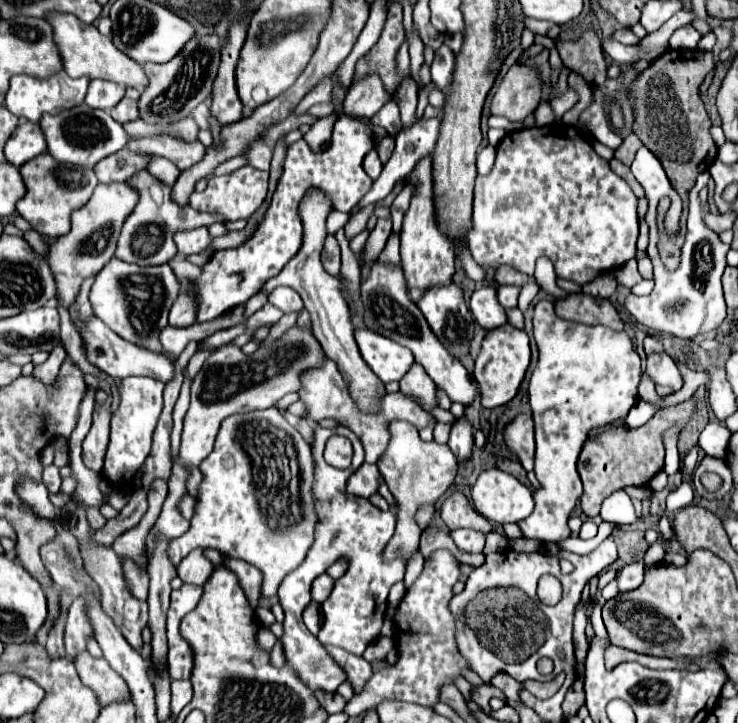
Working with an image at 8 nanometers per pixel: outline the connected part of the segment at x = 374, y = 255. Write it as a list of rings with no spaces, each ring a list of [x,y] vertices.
[[[378,219],[376,227],[370,231],[370,237],[366,241],[366,247],[360,253],[362,265],[368,265],[368,263],[372,263],[372,261],[378,259],[378,255],[384,249],[390,233],[392,233],[392,221],[390,219]]]

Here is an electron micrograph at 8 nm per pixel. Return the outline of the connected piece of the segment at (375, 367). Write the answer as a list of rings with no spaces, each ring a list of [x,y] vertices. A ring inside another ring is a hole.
[[[366,327],[356,329],[356,343],[360,347],[362,359],[380,377],[382,383],[400,381],[414,363],[412,351],[408,347],[402,347]]]

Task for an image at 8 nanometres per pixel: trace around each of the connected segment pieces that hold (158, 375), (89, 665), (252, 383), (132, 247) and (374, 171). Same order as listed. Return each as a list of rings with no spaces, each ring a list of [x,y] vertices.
[[[90,317],[88,323],[80,329],[82,337],[88,343],[88,361],[96,365],[100,371],[108,373],[112,379],[124,379],[130,375],[146,375],[152,379],[160,379],[162,383],[168,383],[174,379],[174,365],[162,355],[154,351],[146,351],[144,347],[138,347],[134,343],[126,343],[122,337],[118,337],[110,327],[106,327],[98,317]]]
[[[84,651],[82,655],[74,659],[74,663],[76,663],[82,683],[96,693],[98,703],[102,707],[130,699],[126,681],[116,675],[116,671],[106,663],[104,657],[96,659],[88,651]]]
[[[294,325],[288,329],[280,339],[274,341],[274,345],[260,347],[252,355],[244,355],[240,347],[234,343],[220,345],[210,353],[210,357],[204,361],[202,369],[196,373],[192,381],[192,399],[190,409],[184,417],[184,431],[182,431],[182,445],[180,445],[180,459],[174,463],[172,477],[168,481],[168,499],[162,507],[160,519],[152,527],[148,535],[148,555],[154,549],[154,537],[156,533],[162,533],[166,537],[178,537],[184,535],[190,529],[190,523],[180,515],[178,503],[182,495],[186,493],[186,477],[188,471],[184,465],[200,465],[202,459],[212,451],[216,433],[220,429],[220,423],[224,417],[232,413],[248,413],[258,409],[268,409],[276,405],[286,393],[296,393],[302,389],[300,375],[302,371],[308,371],[310,367],[322,367],[322,359],[326,359],[322,347],[314,339],[312,331],[306,331],[306,327]]]
[[[138,171],[138,175],[132,175],[128,183],[138,189],[140,201],[126,219],[120,241],[116,247],[116,257],[126,261],[126,263],[142,263],[142,265],[162,265],[168,263],[176,255],[176,243],[174,243],[174,233],[176,231],[186,231],[186,229],[196,229],[196,227],[210,227],[212,223],[226,223],[222,215],[210,215],[206,211],[194,211],[192,207],[180,207],[170,199],[170,187],[164,185],[162,181],[154,179],[148,171]]]
[[[372,149],[366,157],[364,157],[364,171],[372,177],[372,179],[378,179],[380,171],[382,171],[382,163],[378,159],[378,153]]]

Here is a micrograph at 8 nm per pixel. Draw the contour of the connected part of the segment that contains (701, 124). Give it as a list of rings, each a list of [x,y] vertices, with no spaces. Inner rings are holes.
[[[672,49],[672,51],[664,53],[662,57],[658,57],[656,61],[652,61],[652,65],[638,77],[638,83],[634,83],[634,91],[630,91],[630,103],[632,103],[632,107],[634,107],[634,127],[632,127],[632,129],[634,129],[634,133],[638,135],[638,139],[640,139],[646,147],[650,147],[650,151],[654,151],[654,155],[660,159],[660,163],[662,163],[666,175],[668,175],[672,187],[674,187],[674,189],[680,193],[680,197],[682,197],[683,210],[680,218],[679,234],[674,238],[670,237],[670,239],[678,239],[680,235],[684,235],[685,240],[689,204],[688,193],[690,187],[694,187],[694,179],[696,179],[702,171],[706,171],[706,169],[710,167],[710,163],[716,159],[716,153],[718,153],[718,147],[716,147],[716,143],[714,143],[714,139],[712,139],[712,135],[710,135],[710,127],[712,127],[712,123],[710,123],[708,113],[706,113],[706,109],[704,109],[704,105],[702,105],[702,101],[700,101],[700,85],[702,85],[702,81],[706,79],[706,75],[712,73],[712,69],[714,69],[714,57],[712,57],[712,53],[708,53],[708,51],[700,51],[700,49],[694,49],[694,51],[674,51],[674,49]]]

